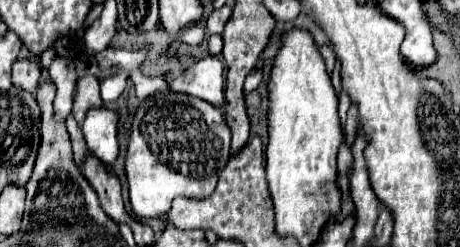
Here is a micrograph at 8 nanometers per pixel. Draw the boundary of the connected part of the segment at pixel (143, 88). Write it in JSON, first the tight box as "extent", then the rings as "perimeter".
{"extent":[130,70,166,100],"perimeter":[[[140,70],[132,71],[130,78],[135,84],[135,92],[139,100],[145,100],[156,92],[165,92],[166,90],[166,80],[164,78],[148,78]]]}

